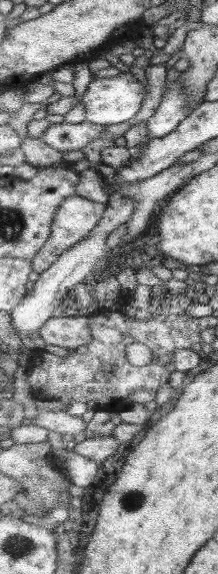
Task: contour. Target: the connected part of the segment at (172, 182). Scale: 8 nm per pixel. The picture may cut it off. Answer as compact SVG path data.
M191 163L176 164L166 172L160 173L160 176L152 178L152 180L136 184L124 184L118 190L118 194L121 194L120 197L135 199L139 205L137 205L137 212L131 219L128 228L124 229L128 234L124 236L122 244L134 241L140 233L144 233L146 227L152 223L152 219L150 219L151 211L156 209L158 205L165 204L164 199L168 196L172 197L176 193L176 189L179 189L179 191L180 187L184 189L195 178L197 176L194 165Z

